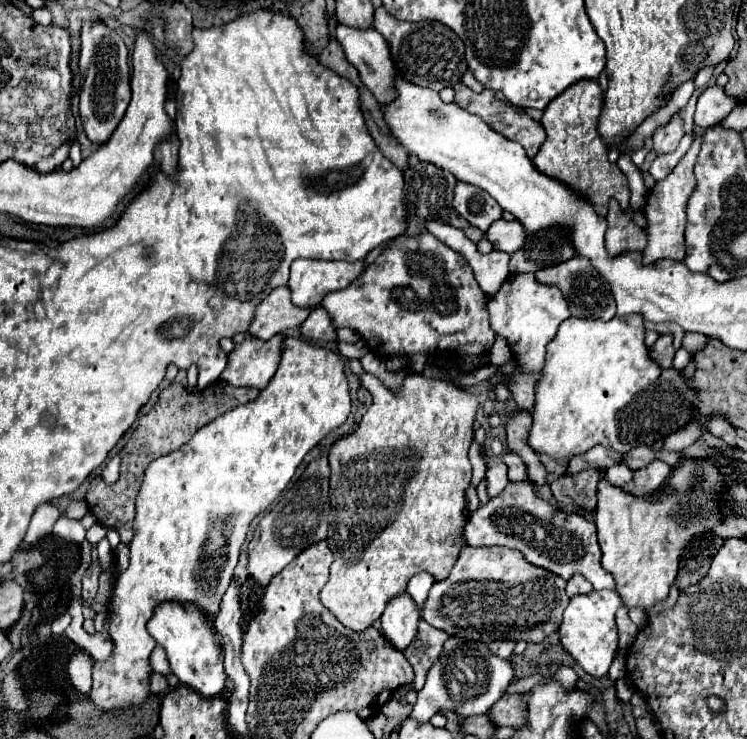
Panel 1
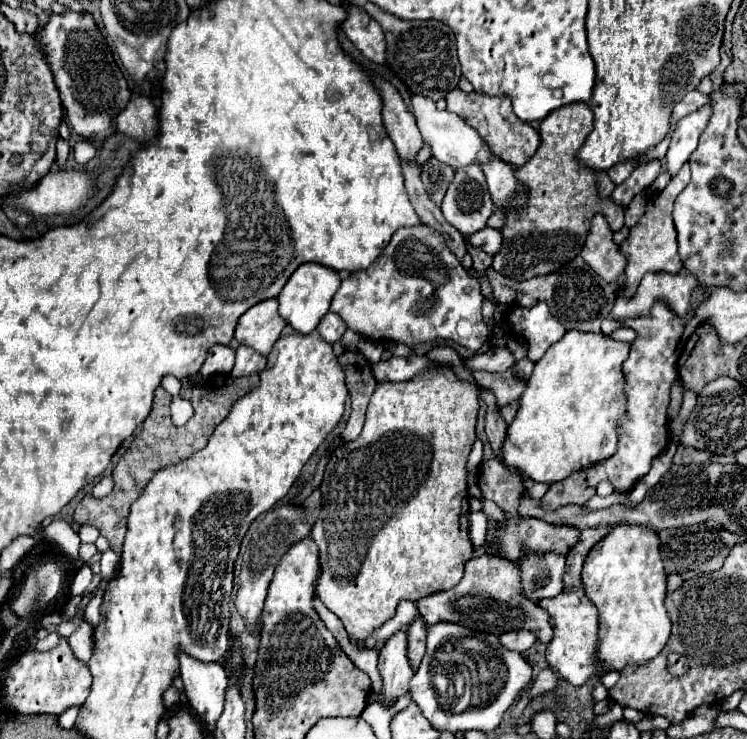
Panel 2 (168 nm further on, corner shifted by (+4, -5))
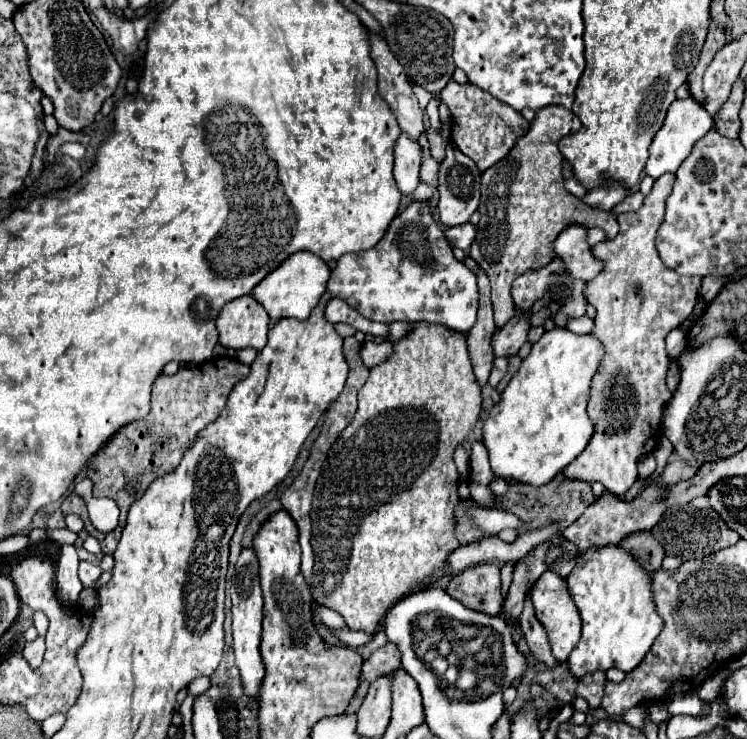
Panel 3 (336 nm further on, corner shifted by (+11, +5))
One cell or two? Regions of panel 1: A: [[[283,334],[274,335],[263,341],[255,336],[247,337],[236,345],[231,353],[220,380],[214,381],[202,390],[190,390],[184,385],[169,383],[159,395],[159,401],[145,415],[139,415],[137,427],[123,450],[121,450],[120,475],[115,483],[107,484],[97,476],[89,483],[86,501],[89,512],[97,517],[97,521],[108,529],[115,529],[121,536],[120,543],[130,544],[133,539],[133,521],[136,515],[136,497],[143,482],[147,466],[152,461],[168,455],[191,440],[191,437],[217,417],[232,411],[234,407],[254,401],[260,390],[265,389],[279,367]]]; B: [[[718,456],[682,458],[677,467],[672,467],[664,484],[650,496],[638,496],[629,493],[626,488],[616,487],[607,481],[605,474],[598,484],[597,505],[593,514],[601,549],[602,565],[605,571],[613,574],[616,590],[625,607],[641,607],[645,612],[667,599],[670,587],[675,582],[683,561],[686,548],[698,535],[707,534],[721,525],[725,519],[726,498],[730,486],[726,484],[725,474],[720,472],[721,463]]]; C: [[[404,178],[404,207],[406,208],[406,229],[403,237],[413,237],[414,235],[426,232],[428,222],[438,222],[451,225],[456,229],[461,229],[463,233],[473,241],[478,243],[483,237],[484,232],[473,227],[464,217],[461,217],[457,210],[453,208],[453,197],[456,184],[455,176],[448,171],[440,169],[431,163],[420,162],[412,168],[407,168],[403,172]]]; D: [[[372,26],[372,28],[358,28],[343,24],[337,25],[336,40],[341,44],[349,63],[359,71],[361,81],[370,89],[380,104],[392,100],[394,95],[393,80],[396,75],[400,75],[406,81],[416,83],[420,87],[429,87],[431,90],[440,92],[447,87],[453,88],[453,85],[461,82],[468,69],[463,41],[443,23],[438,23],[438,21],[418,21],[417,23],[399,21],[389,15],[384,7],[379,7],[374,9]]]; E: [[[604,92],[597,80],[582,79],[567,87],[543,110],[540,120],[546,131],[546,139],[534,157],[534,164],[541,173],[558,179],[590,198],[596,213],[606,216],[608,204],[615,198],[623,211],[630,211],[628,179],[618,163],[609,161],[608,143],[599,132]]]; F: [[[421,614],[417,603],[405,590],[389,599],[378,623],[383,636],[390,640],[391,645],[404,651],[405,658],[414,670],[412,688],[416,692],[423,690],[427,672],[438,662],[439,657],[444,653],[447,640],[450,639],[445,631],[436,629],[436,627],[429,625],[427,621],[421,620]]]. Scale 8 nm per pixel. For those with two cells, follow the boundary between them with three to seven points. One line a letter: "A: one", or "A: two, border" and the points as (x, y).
A: two, border (220, 380), (232, 385), (254, 386), (260, 389)
B: one
C: one
D: two, border (372, 27), (386, 40), (389, 56), (397, 74)
E: one
F: two, border (420, 619), (417, 623), (417, 631), (404, 652)

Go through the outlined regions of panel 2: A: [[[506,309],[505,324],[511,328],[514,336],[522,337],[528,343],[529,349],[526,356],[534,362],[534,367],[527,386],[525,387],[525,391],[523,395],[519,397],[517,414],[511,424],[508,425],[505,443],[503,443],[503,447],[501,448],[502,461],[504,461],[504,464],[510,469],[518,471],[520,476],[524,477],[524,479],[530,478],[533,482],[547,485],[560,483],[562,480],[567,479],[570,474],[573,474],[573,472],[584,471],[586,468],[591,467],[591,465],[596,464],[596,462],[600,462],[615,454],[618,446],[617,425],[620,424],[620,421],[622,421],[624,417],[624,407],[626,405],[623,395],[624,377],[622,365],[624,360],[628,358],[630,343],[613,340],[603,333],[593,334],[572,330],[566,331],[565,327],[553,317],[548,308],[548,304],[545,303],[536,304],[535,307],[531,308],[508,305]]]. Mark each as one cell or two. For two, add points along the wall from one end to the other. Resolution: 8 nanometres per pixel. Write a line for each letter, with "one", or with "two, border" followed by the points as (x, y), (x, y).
A: two, border (566, 331), (549, 347), (534, 362)

